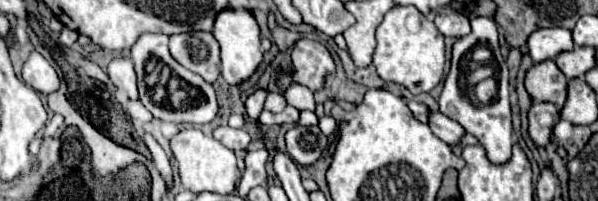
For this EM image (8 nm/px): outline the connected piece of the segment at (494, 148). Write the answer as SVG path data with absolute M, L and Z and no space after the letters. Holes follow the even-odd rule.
M474 18L472 22L472 32L468 36L462 36L454 42L452 46L452 66L450 66L450 72L446 76L446 82L444 82L444 88L442 88L442 94L440 94L440 112L446 114L448 118L460 122L468 134L476 136L480 140L480 144L486 148L488 152L488 160L492 164L504 164L510 160L512 156L512 114L510 114L510 94L508 94L508 68L504 64L504 58L500 56L500 44L498 44L498 28L496 28L496 22L494 20L488 20L488 18ZM476 44L486 44L498 64L500 64L500 72L496 74L498 78L498 92L496 96L488 102L488 104L482 104L476 94L474 94L474 86L470 84L470 72L466 72L466 56L470 54L470 50L476 46Z

